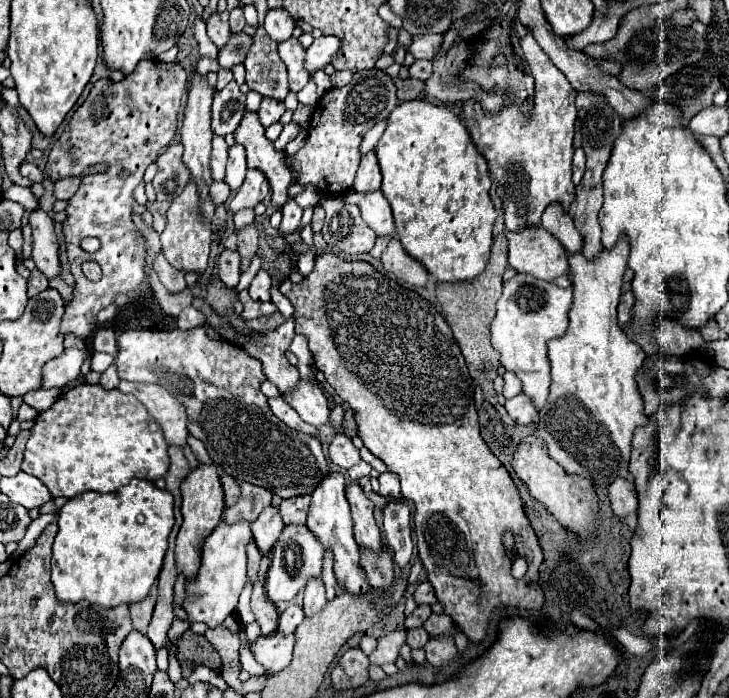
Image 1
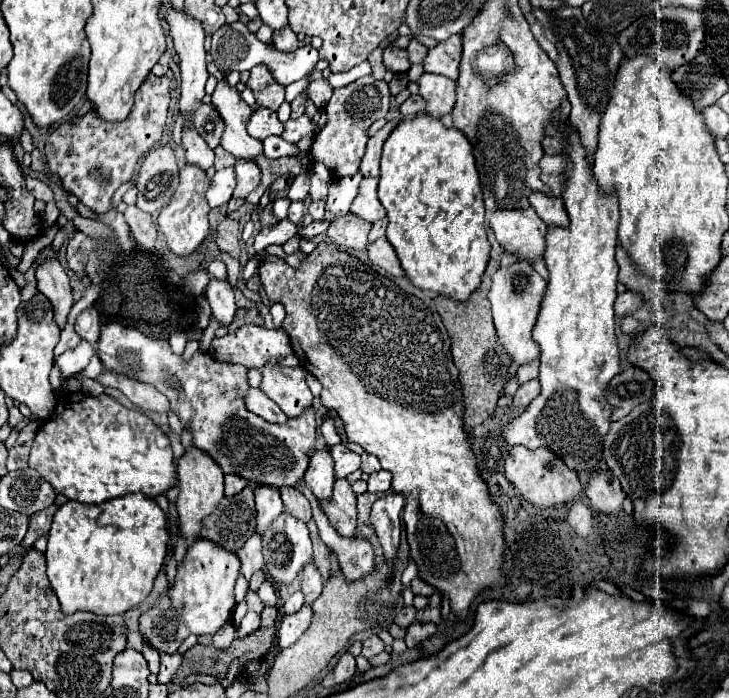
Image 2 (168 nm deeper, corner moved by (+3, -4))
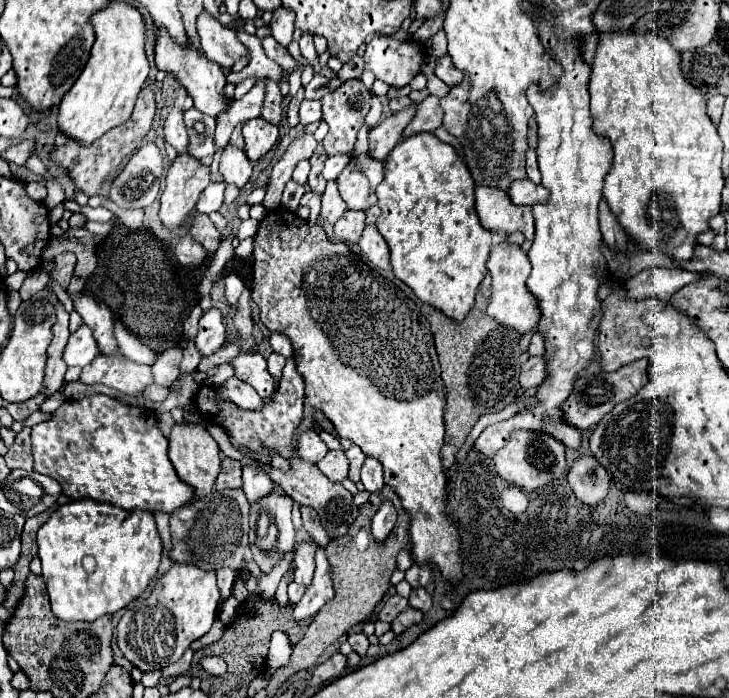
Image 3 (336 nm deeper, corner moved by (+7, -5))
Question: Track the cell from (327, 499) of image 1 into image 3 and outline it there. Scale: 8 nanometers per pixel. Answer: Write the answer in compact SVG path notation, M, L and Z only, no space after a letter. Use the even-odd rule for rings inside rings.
M315 429L301 433L297 439L297 455L309 463L317 463L319 459L325 457L327 451L329 451L327 445L321 441L321 437Z

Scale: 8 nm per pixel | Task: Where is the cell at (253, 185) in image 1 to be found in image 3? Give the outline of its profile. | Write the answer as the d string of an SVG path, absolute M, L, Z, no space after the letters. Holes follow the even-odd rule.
M227 143L227 147L221 153L221 161L219 161L219 173L223 175L225 183L233 183L241 189L249 181L251 171L253 171L253 165L247 159L245 151Z

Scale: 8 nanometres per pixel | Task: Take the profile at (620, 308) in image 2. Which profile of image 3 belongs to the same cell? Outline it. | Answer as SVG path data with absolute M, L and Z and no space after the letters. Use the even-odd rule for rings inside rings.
M649 267L631 277L625 287L631 299L647 299L657 295L663 301L669 301L673 293L677 293L683 285L699 279L697 273L689 273L683 269L667 269L667 267Z

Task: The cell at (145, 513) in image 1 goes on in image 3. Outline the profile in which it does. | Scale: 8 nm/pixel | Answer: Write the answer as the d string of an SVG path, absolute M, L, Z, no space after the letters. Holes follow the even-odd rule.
M79 499L61 505L51 513L49 521L37 533L39 559L43 565L43 579L47 583L51 611L63 621L95 621L101 615L113 615L131 601L135 601L157 575L161 561L161 537L155 519L147 511L125 511L109 503L93 499Z

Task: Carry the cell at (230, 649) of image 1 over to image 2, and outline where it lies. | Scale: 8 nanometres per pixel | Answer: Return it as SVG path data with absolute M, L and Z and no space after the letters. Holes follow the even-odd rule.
M225 622L221 626L221 630L213 636L199 636L201 644L207 644L207 646L213 646L213 648L219 648L219 650L229 648L233 640L235 640L235 626L231 622Z

